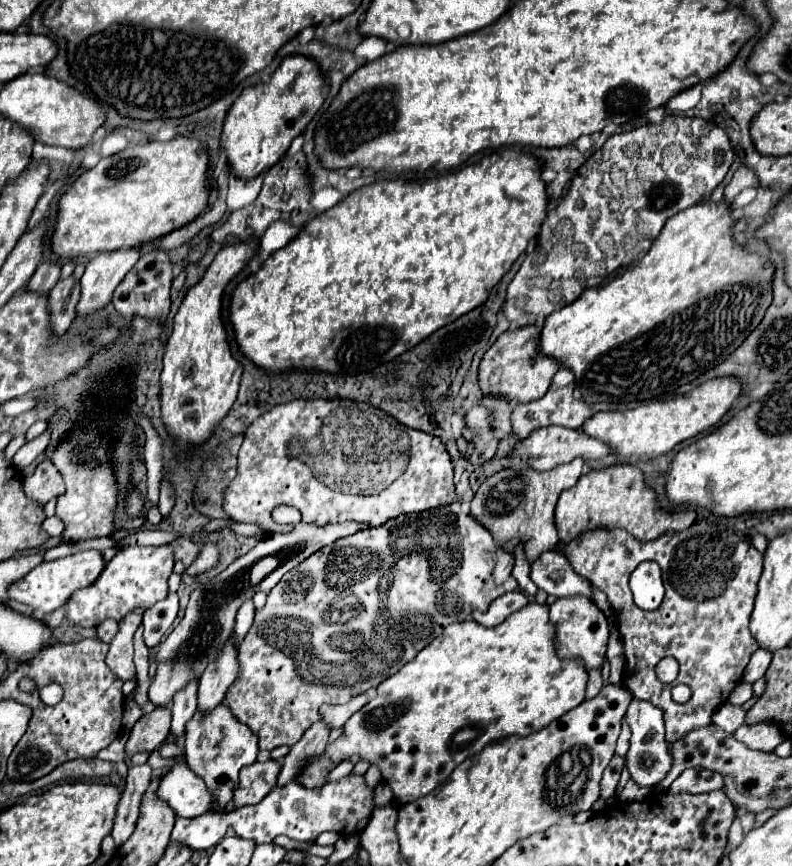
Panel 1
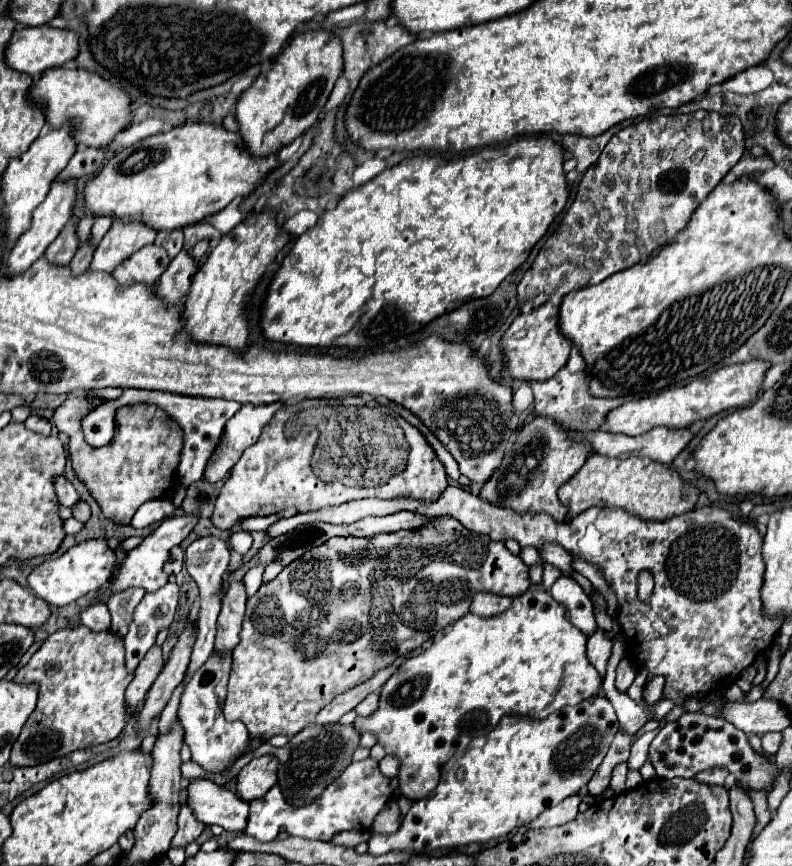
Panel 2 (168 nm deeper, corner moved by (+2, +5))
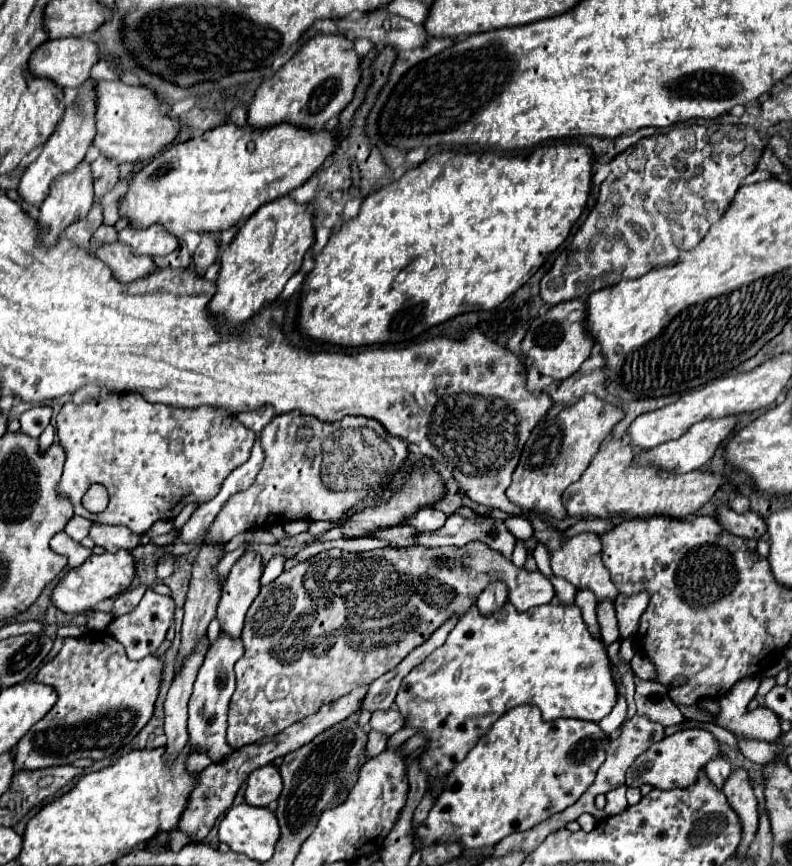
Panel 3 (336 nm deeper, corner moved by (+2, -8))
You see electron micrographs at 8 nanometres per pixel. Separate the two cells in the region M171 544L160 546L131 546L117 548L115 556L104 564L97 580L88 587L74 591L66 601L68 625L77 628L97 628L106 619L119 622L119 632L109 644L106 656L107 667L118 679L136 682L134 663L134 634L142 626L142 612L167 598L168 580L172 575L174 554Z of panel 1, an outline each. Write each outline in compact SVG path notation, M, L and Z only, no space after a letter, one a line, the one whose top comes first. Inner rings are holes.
M171 544L160 546L131 546L117 548L115 556L104 564L104 569L97 577L97 580L88 587L74 591L66 601L67 613L66 619L68 625L73 625L77 628L89 629L97 628L106 619L114 619L120 622L127 614L132 613L132 610L140 609L142 612L150 609L155 603L167 598L168 595L168 580L172 575L174 563L174 554Z
M132 610L119 622L119 632L109 644L106 656L107 667L118 679L136 682L137 670L134 663L134 634L142 626L142 610Z

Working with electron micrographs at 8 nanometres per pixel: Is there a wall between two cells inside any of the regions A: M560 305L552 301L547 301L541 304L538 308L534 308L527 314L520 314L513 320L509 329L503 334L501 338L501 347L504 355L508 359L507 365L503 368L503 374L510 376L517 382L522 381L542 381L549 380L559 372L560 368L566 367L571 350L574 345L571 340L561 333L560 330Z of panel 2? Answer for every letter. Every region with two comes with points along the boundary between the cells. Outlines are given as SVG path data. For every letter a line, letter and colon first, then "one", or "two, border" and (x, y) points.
A: one

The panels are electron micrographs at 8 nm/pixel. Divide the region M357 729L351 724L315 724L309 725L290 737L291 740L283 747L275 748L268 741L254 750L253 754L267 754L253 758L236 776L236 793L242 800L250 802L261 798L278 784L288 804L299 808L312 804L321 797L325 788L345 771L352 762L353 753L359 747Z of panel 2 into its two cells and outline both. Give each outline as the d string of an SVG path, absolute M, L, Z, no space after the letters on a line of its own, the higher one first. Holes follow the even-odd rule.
M315 724L309 725L290 737L291 740L283 747L275 748L268 741L254 750L253 754L274 755L278 759L278 786L288 804L299 808L312 804L321 797L325 788L345 771L352 762L353 753L359 747L357 729L351 724Z
M274 755L253 758L236 776L236 793L250 802L261 798L278 783L278 759Z

